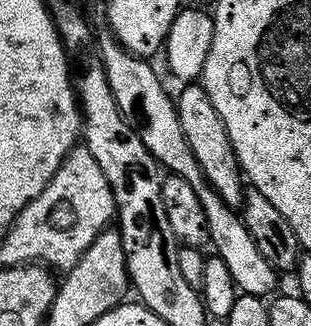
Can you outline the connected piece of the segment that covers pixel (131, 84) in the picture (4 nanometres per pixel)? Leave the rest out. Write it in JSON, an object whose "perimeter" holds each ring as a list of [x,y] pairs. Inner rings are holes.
{"perimeter":[[[103,30],[97,33],[98,57],[106,68],[108,86],[114,91],[114,101],[120,110],[120,114],[140,134],[140,142],[148,146],[152,158],[167,173],[182,176],[192,190],[196,190],[196,198],[200,198],[200,206],[204,206],[204,218],[208,218],[209,243],[214,244],[216,256],[228,266],[228,271],[234,279],[234,284],[239,293],[248,296],[265,297],[266,292],[275,291],[274,283],[280,280],[279,273],[274,267],[256,250],[256,242],[252,242],[252,234],[248,234],[246,225],[242,223],[241,215],[235,209],[229,208],[212,190],[212,186],[204,178],[200,170],[200,162],[192,158],[192,150],[188,146],[188,138],[184,138],[184,130],[180,130],[180,118],[178,117],[178,105],[175,97],[166,93],[160,77],[154,73],[149,59],[136,56],[127,48],[119,44],[113,32]]]}

